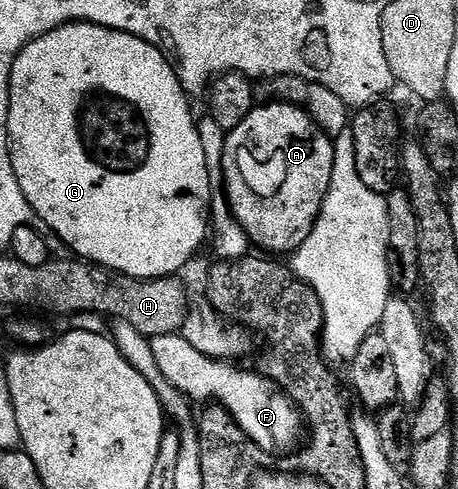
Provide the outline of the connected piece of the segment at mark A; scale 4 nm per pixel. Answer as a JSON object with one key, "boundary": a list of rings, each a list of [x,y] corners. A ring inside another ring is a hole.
{"boundary":[[[286,103],[257,104],[250,115],[238,123],[238,127],[227,130],[225,137],[228,138],[224,141],[222,185],[228,191],[228,206],[244,228],[249,242],[268,255],[295,253],[302,243],[306,243],[328,194],[336,154],[333,138],[322,132],[318,123],[314,123],[307,108]]]}

